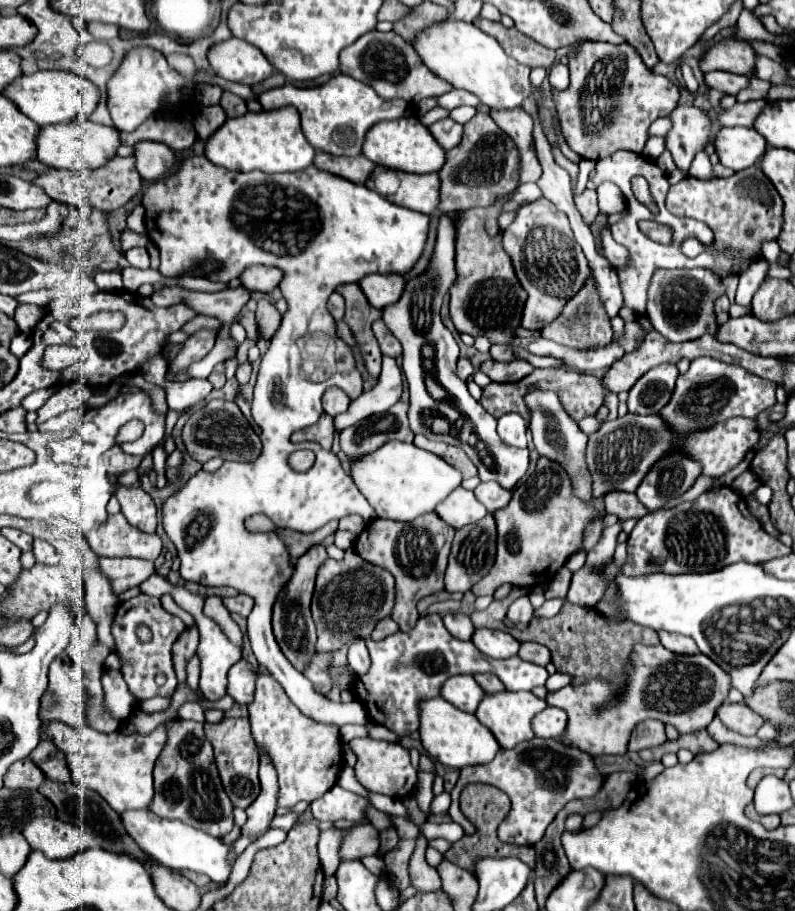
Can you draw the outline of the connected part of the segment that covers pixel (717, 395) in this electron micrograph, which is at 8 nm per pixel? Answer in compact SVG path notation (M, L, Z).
M700 358L690 364L686 374L678 376L674 394L670 402L660 410L660 418L666 422L666 426L676 438L684 438L694 432L708 430L734 416L754 418L756 414L772 408L774 404L776 404L776 394L774 394L774 384L770 380L750 374L748 370L734 364L724 364L712 358Z

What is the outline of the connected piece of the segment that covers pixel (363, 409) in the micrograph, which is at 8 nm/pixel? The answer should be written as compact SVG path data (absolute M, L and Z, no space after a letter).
M384 356L382 374L380 374L376 386L368 392L362 392L356 400L352 400L350 408L344 414L334 418L334 426L340 432L340 430L356 424L358 420L364 420L378 412L386 412L396 402L400 402L400 398L402 398L402 372L394 358Z

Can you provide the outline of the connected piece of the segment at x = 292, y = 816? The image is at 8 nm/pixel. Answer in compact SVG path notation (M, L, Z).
M294 812L282 814L282 816L276 816L276 818L272 820L272 826L280 826L280 828L284 828L284 830L290 830L292 824L294 824L300 816L302 816L302 814Z

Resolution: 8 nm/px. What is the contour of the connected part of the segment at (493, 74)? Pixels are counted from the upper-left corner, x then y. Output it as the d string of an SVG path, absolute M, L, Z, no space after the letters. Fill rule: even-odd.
M450 20L436 24L436 28L432 26L428 32L420 34L414 48L436 76L476 94L488 108L512 110L522 108L522 102L528 98L534 98L536 104L544 100L542 86L534 86L530 80L530 66L512 60L492 36L478 30L474 24Z

